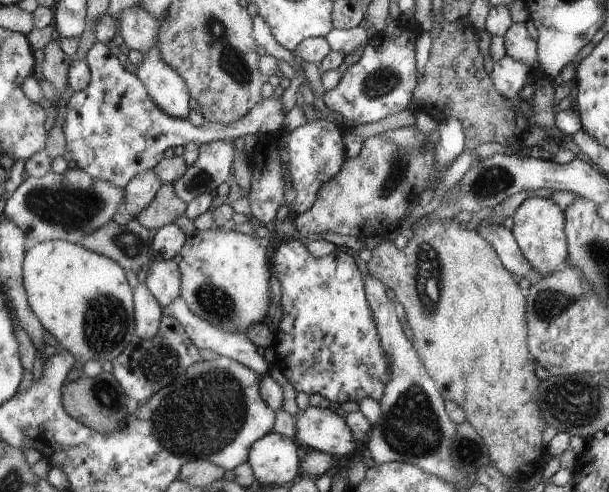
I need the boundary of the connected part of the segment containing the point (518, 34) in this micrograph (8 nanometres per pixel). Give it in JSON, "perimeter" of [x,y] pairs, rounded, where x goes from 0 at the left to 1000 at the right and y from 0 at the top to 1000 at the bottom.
{"perimeter":[[[859,43],[841,45],[824,75],[829,108],[839,120],[856,124],[872,138],[882,124],[882,91],[865,67],[862,47]]]}

